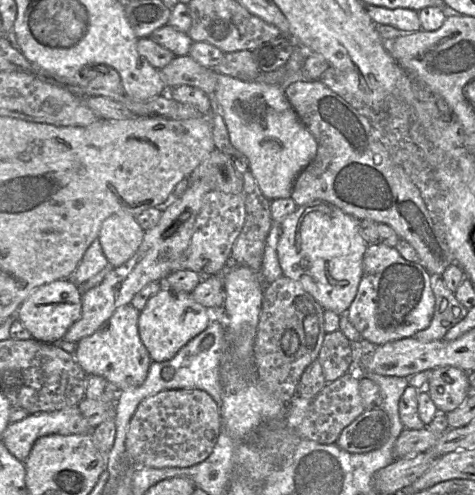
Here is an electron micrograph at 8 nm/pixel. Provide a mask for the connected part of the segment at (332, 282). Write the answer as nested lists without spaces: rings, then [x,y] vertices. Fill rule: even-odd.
[[[316,200],[298,206],[294,212],[280,222],[280,235],[277,243],[278,261],[283,275],[298,281],[324,308],[345,315],[353,302],[363,275],[363,256],[369,246],[359,231],[359,220],[343,212],[337,206]]]

